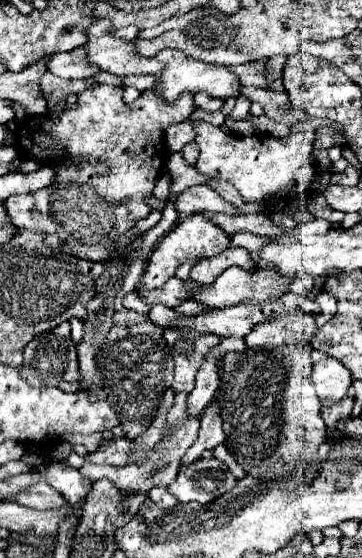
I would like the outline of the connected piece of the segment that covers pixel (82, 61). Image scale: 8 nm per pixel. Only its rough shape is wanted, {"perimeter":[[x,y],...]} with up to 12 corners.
{"perimeter":[[81,46],[53,54],[49,72],[59,78],[89,78],[99,68]]}

